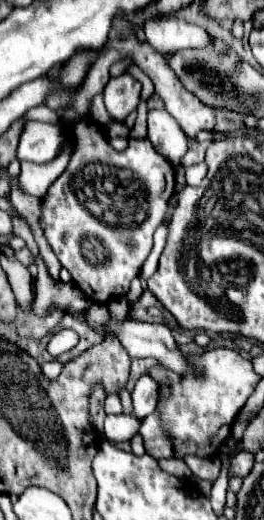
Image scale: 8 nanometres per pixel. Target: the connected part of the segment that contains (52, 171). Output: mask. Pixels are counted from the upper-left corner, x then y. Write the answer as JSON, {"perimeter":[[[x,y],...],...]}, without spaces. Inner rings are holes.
{"perimeter":[[[67,140],[63,153],[47,165],[37,165],[37,163],[25,163],[23,161],[21,163],[21,175],[19,175],[19,181],[17,181],[19,191],[23,191],[25,195],[43,199],[51,181],[55,181],[55,177],[59,177],[65,171],[71,155],[73,155],[73,149],[75,149],[75,145]]]}

